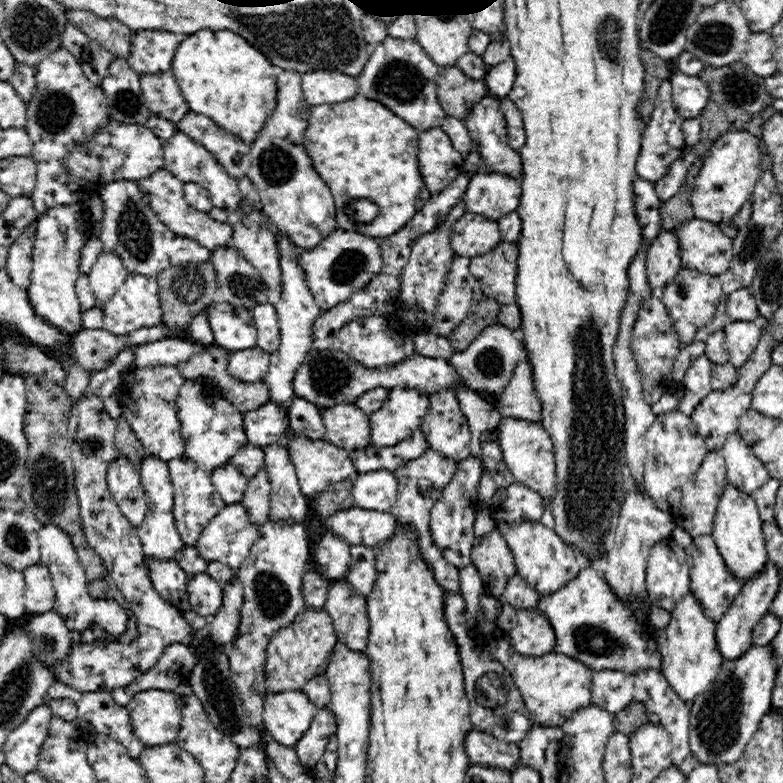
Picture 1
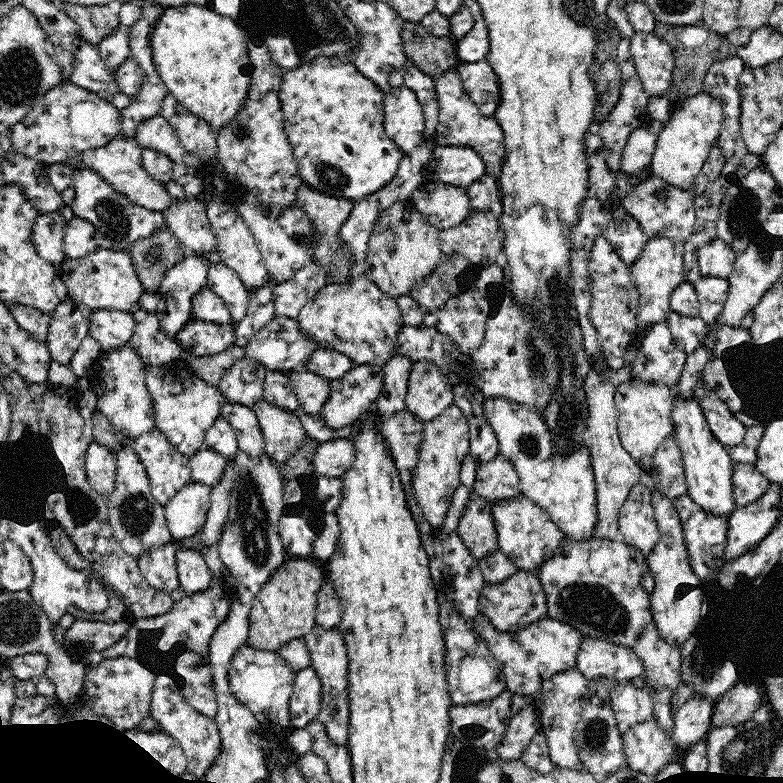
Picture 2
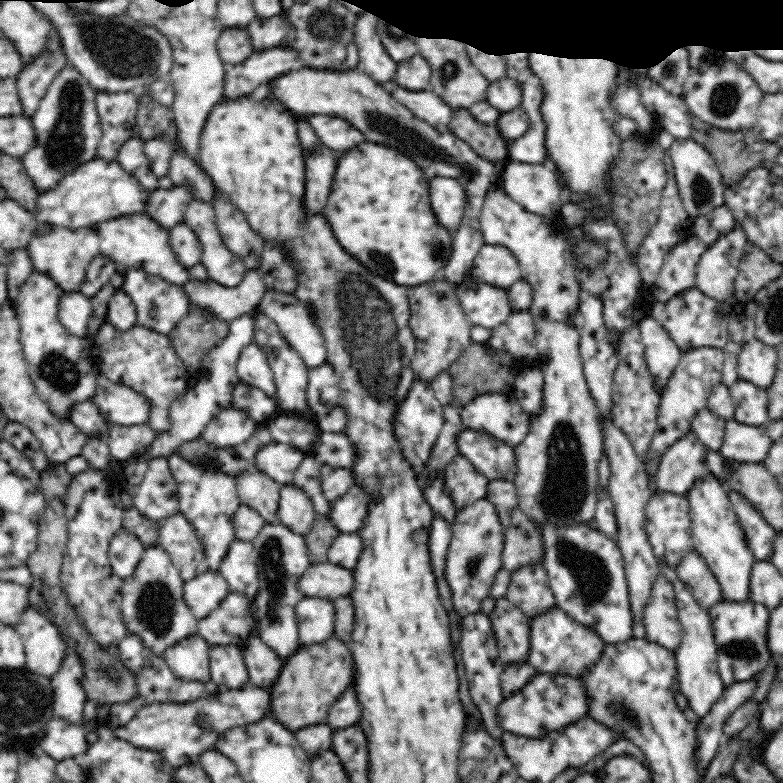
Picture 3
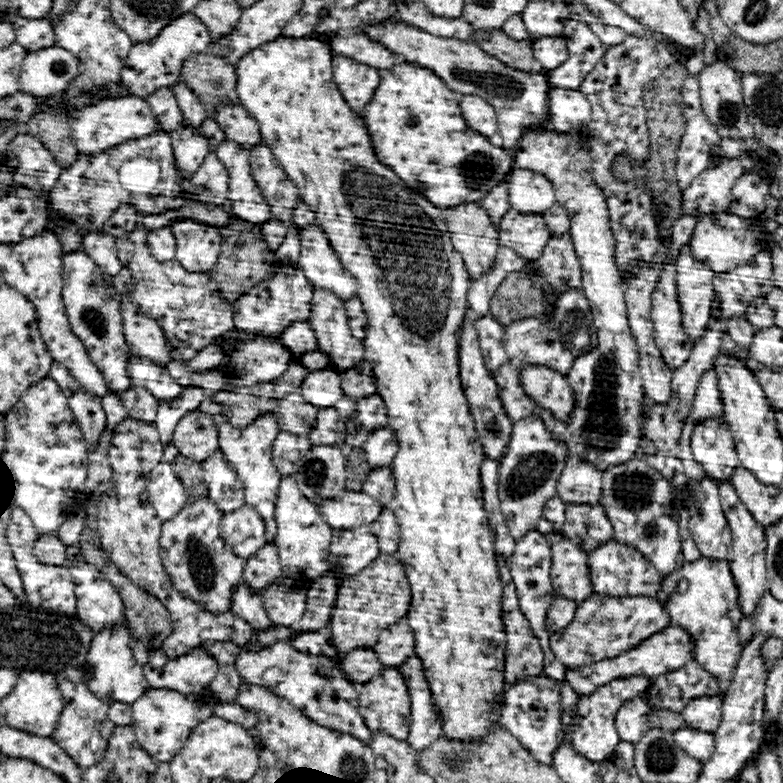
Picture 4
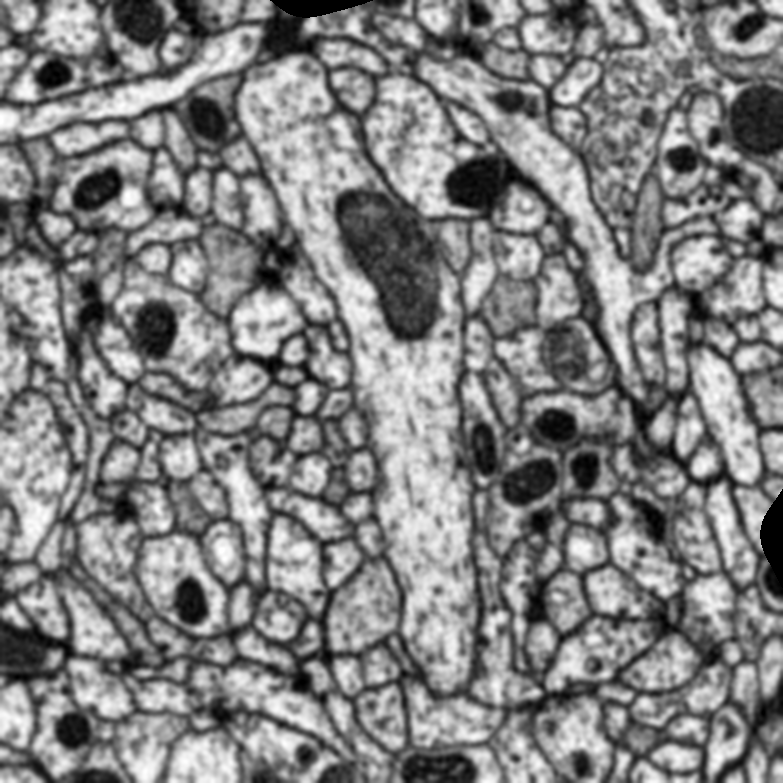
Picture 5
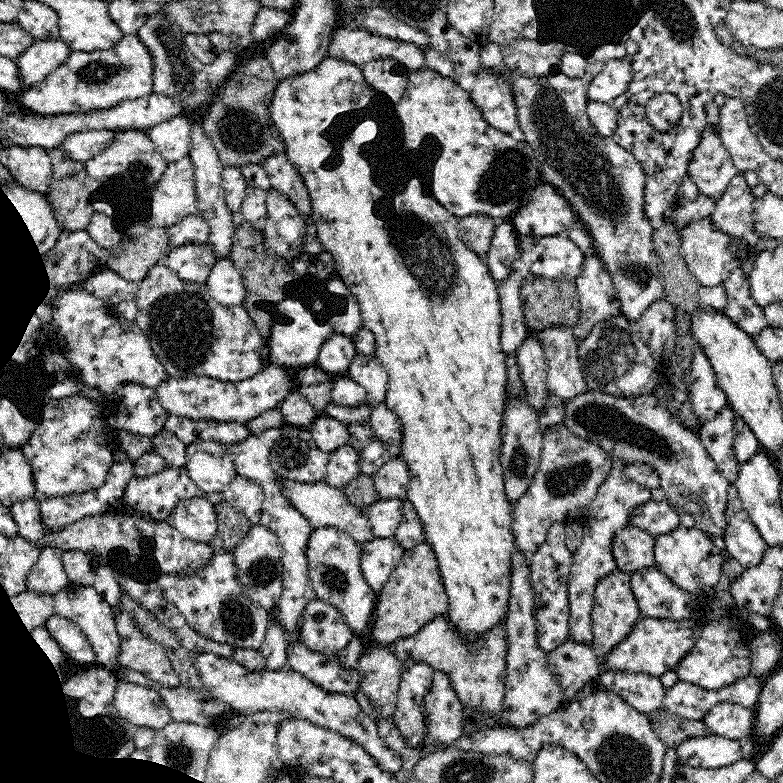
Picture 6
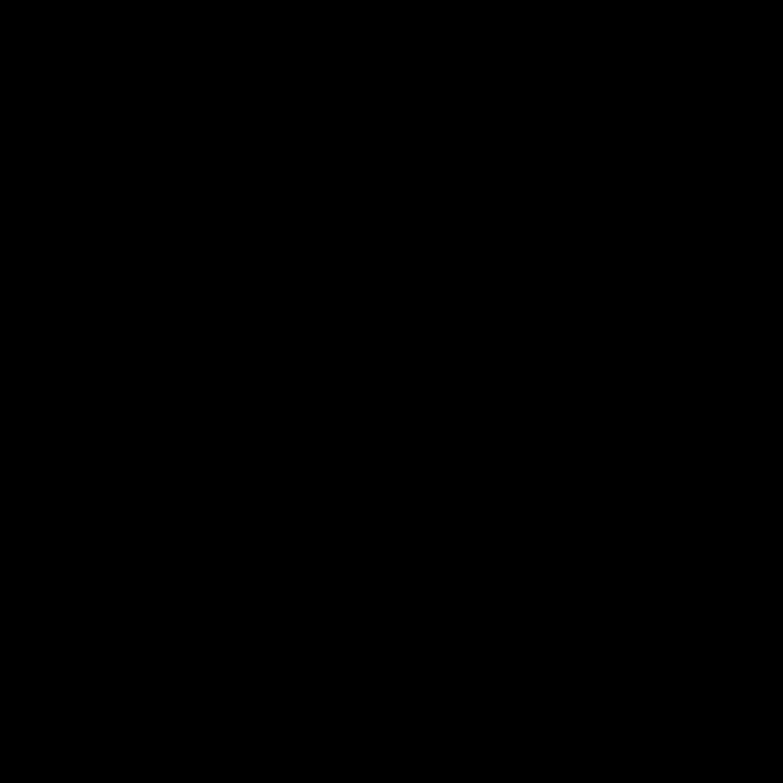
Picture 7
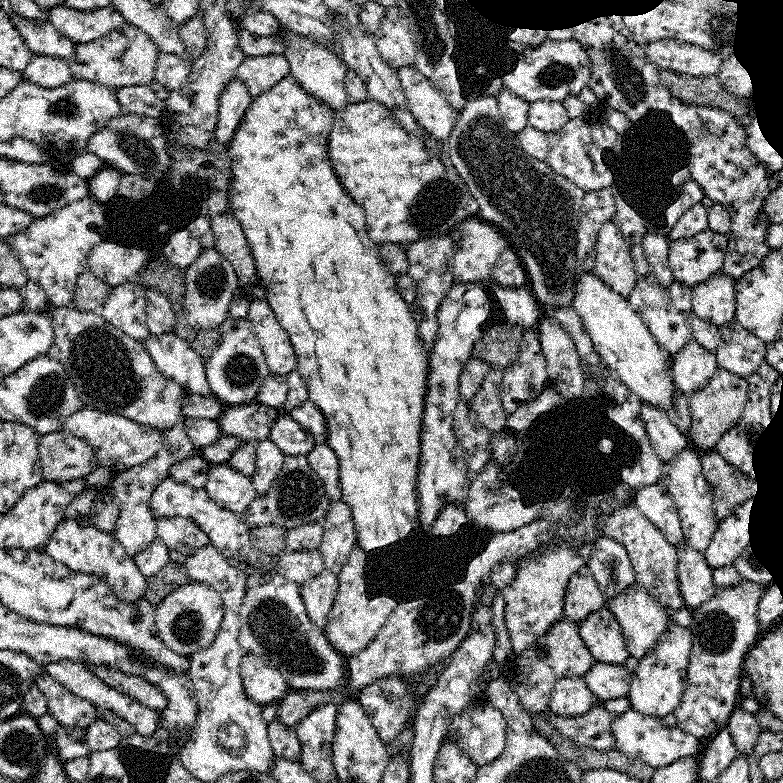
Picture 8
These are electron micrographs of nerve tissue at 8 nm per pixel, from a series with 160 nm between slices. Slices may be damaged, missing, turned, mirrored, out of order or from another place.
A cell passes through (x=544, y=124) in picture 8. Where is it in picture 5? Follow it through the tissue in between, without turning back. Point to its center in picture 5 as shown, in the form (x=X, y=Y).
(x=582, y=75)

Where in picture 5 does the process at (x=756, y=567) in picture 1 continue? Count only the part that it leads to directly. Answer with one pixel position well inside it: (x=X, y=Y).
(x=726, y=411)

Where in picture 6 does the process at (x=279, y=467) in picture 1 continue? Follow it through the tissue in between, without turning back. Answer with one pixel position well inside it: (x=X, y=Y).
(x=296, y=412)

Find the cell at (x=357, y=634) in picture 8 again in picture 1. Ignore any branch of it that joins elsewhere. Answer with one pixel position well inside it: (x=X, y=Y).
(x=301, y=651)

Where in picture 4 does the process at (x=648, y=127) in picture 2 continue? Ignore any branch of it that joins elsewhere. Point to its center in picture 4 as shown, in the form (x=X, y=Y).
(x=710, y=194)

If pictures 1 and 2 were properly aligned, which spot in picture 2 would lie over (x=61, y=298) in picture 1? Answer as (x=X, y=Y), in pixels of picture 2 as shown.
(x=22, y=271)

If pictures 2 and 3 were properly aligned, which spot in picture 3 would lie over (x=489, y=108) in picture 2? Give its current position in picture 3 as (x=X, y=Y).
(x=524, y=206)

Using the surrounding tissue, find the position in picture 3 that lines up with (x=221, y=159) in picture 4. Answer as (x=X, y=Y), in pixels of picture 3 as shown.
(x=195, y=226)

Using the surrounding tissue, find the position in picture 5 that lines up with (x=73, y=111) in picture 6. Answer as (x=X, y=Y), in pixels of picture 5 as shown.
(x=53, y=104)

